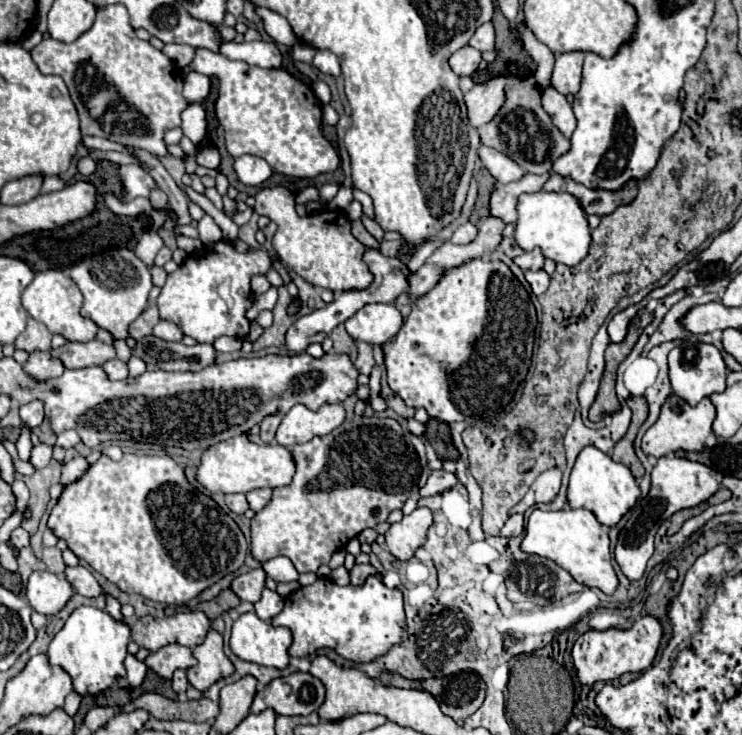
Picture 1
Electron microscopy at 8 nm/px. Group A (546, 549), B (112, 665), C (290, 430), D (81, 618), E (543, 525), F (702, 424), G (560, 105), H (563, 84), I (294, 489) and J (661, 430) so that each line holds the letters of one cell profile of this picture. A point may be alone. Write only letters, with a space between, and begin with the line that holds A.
A E
B D
C
F J
G
H
I

